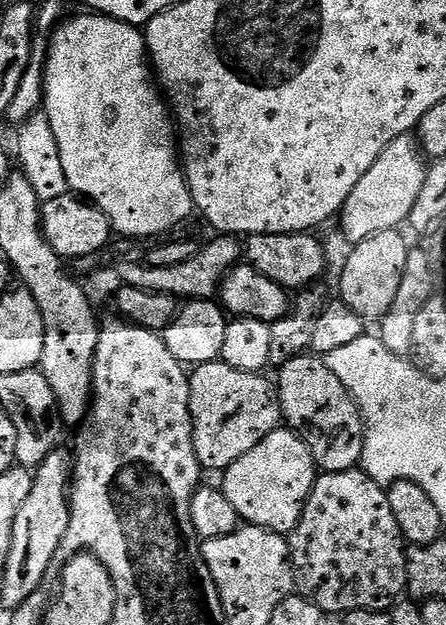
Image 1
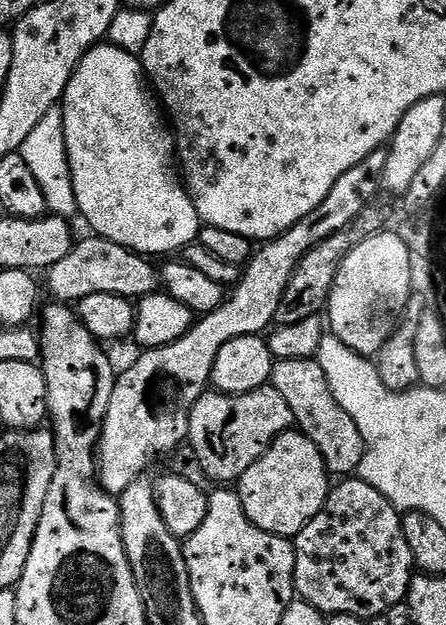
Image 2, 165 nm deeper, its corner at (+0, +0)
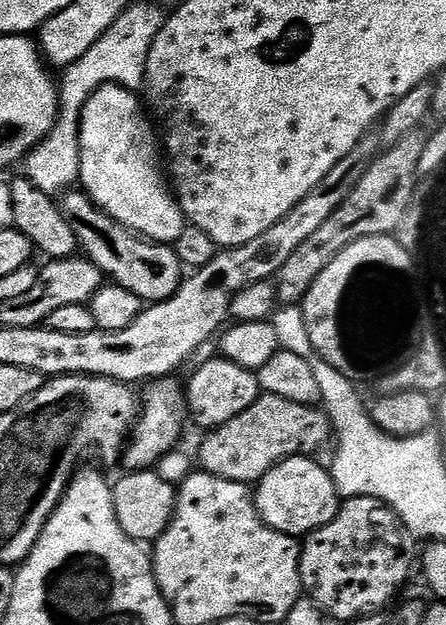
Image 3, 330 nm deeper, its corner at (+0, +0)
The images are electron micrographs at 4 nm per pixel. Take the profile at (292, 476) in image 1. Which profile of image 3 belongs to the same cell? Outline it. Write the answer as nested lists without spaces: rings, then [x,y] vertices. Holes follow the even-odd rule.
[[[287,456],[255,485],[256,509],[271,528],[287,536],[303,538],[336,517],[342,497],[336,491],[331,471],[318,461],[310,456]]]

